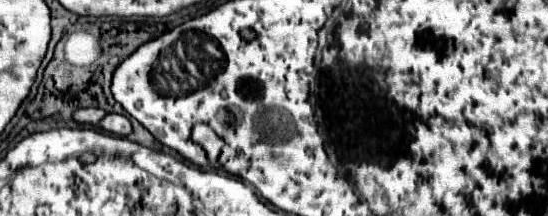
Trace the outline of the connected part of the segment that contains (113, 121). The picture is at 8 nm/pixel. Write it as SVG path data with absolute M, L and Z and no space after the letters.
M109 113L99 121L99 127L111 135L117 137L127 137L131 133L131 123L127 121L127 117L117 115L117 113Z

